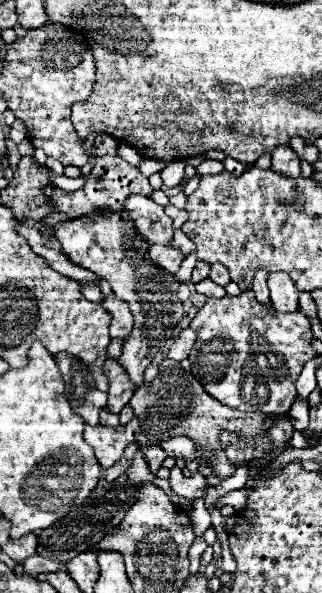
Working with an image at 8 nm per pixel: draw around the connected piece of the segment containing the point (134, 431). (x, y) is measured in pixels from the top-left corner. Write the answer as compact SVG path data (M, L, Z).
M132 418L126 426L86 426L84 428L84 440L94 448L96 460L102 468L110 468L124 452L124 448L132 442L136 442L140 434L140 424L136 418Z

